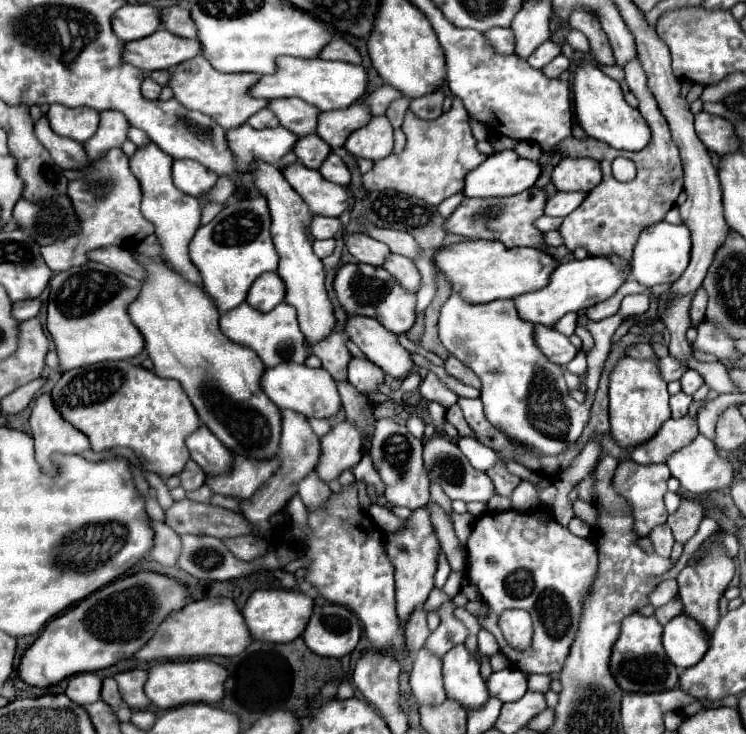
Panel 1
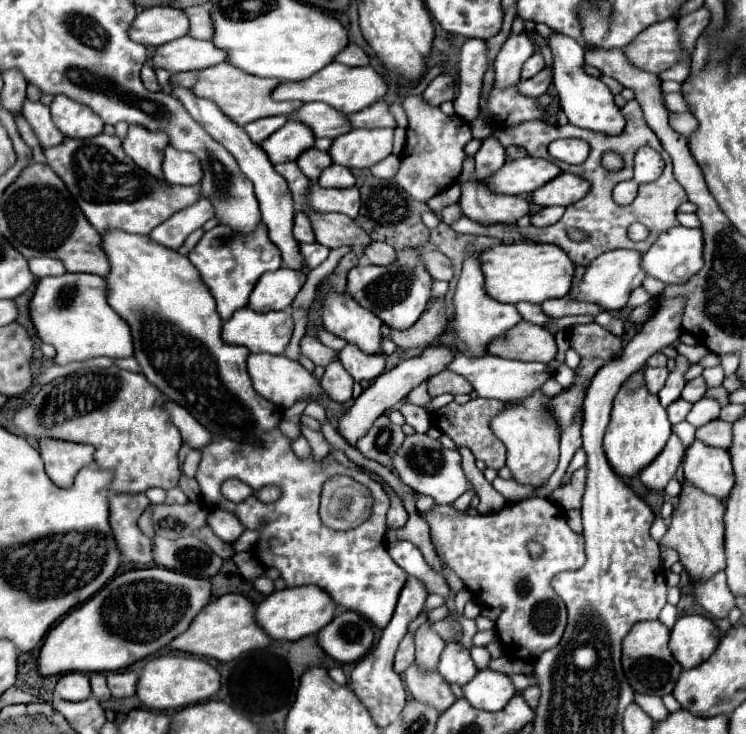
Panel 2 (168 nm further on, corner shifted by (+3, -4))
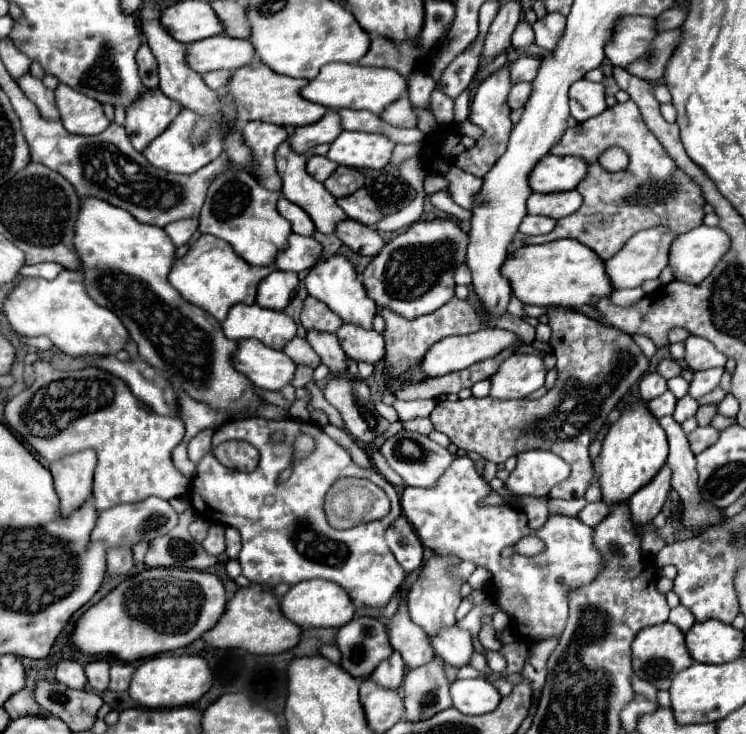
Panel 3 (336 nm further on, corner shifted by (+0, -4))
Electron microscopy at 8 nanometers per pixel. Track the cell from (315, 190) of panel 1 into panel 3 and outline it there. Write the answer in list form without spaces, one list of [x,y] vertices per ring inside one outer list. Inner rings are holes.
[[[360,188],[358,192],[346,198],[338,198],[338,206],[346,212],[348,218],[354,218],[366,226],[374,226],[384,218],[384,212],[378,208],[378,204],[366,192],[366,188]]]

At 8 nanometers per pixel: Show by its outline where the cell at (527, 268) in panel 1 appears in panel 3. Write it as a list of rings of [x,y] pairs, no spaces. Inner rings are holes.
[[[572,238],[540,246],[522,246],[514,250],[502,266],[502,274],[510,280],[512,292],[522,304],[574,308],[596,304],[600,298],[610,296],[614,290],[606,274],[604,260],[598,258],[598,254],[594,254],[588,246]]]

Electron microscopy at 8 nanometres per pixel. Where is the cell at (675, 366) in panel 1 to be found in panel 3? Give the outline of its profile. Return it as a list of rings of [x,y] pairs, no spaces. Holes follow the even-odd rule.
[[[648,372],[638,384],[638,394],[644,402],[658,398],[664,392],[666,392],[666,380],[662,380],[662,376],[658,376],[658,372]]]

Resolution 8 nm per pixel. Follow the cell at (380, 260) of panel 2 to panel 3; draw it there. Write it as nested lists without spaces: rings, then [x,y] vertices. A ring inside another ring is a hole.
[[[346,218],[342,222],[336,224],[336,232],[334,232],[348,248],[352,248],[356,254],[362,254],[362,256],[376,256],[384,244],[382,236],[362,224],[362,222],[356,222],[352,218]]]

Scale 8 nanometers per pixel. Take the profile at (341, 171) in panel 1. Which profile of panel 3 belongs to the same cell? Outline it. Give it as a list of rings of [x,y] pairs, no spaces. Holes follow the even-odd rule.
[[[338,166],[338,170],[324,182],[324,186],[336,196],[350,196],[356,190],[360,190],[364,186],[364,176],[360,170],[356,168],[346,168],[346,166]]]

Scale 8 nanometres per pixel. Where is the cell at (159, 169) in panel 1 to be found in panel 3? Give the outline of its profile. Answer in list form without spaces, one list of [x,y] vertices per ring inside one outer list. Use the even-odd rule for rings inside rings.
[[[150,88],[140,94],[128,108],[126,108],[126,122],[124,128],[134,142],[134,148],[142,152],[156,136],[160,136],[172,120],[178,116],[180,104],[160,88]]]

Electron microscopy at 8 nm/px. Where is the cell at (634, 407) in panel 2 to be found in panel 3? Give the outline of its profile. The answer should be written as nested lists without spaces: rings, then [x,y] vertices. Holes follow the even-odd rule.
[[[642,400],[630,402],[624,410],[618,422],[614,422],[604,438],[602,452],[594,460],[594,474],[600,482],[602,490],[602,502],[606,504],[620,504],[628,502],[634,492],[644,488],[666,464],[668,456],[668,444],[666,434],[662,432],[662,426],[656,418],[648,416],[648,408]]]

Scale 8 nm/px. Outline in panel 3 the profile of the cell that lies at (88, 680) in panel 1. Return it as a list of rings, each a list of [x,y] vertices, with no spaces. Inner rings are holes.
[[[60,660],[56,664],[56,680],[70,688],[78,688],[78,690],[82,690],[88,682],[84,676],[82,664],[76,660]]]

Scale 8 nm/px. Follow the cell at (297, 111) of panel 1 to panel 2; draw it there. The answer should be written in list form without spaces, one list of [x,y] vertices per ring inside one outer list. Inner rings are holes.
[[[323,102],[303,104],[301,108],[297,108],[295,112],[289,114],[289,120],[309,126],[315,138],[323,138],[323,136],[337,138],[351,130],[351,126],[347,124],[347,116],[343,116],[341,112],[335,112],[335,108],[331,108]]]

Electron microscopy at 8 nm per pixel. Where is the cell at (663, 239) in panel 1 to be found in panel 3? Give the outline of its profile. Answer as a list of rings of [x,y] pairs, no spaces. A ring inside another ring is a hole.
[[[698,226],[682,234],[670,250],[670,268],[676,280],[700,284],[730,248],[730,236],[722,228]]]

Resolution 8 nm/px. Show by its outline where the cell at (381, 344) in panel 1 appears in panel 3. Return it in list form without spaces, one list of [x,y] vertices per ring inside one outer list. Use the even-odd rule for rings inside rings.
[[[330,256],[310,268],[304,286],[310,296],[322,300],[330,310],[334,310],[342,322],[352,322],[362,328],[372,328],[372,318],[378,312],[374,300],[366,294],[362,280],[356,274],[354,264],[346,256]]]

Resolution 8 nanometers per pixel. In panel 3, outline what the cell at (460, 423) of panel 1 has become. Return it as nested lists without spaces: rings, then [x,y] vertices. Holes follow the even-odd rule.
[[[550,310],[548,326],[552,328],[550,346],[556,356],[556,384],[538,400],[500,400],[474,398],[458,402],[438,402],[430,420],[434,430],[446,434],[460,450],[476,452],[494,464],[510,456],[540,448],[550,450],[572,466],[572,474],[548,494],[550,498],[582,498],[592,476],[588,446],[594,442],[608,414],[620,404],[624,394],[650,370],[650,360],[642,354],[630,334],[604,326],[602,322],[572,310]]]

